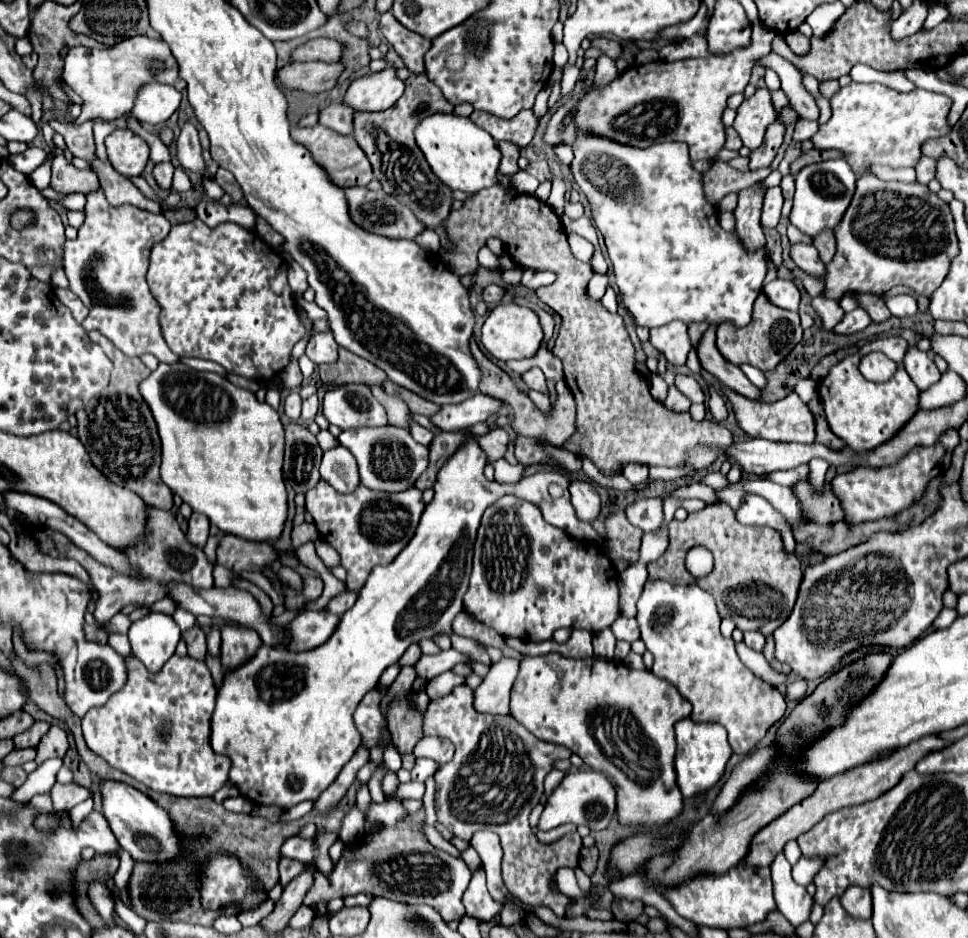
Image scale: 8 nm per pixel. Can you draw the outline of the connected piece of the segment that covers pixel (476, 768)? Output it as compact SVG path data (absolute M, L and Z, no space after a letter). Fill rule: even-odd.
M466 684L456 686L450 696L428 704L424 728L426 736L448 738L456 748L452 762L434 774L438 822L466 842L470 842L478 826L494 826L504 852L502 880L508 892L532 908L546 906L558 918L564 918L572 898L552 890L552 882L560 868L578 868L582 838L578 832L572 832L554 844L540 844L528 824L528 816L542 796L544 776L552 770L552 762L556 758L570 758L572 752L538 740L512 716L482 716L474 712L472 690Z

